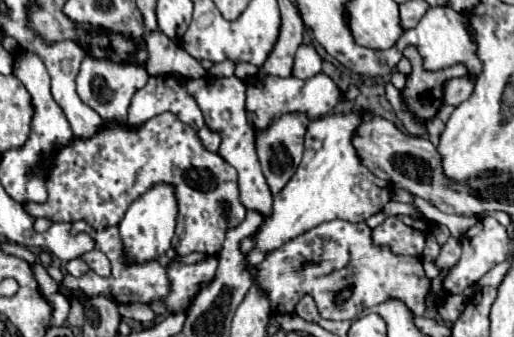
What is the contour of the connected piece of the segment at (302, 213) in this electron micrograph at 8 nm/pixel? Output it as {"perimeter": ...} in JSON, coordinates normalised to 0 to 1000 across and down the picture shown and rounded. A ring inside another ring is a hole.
{"perimeter":[[[683,329],[671,341],[636,341],[636,347],[621,347],[613,359],[601,365],[597,395],[593,395],[593,448],[589,448],[589,472],[574,507],[574,519],[562,531],[562,543],[531,585],[531,620],[523,638],[512,644],[512,662],[504,668],[504,680],[492,697],[496,733],[488,751],[477,757],[481,774],[481,798],[484,810],[496,822],[500,816],[500,792],[504,780],[531,745],[543,739],[547,727],[554,727],[558,715],[574,709],[578,697],[617,674],[628,656],[648,656],[648,650],[671,650],[683,662],[698,662],[710,656],[714,644],[737,632],[749,608],[749,596],[757,591],[757,543],[745,531],[733,531],[726,513],[714,513],[714,501],[706,501],[706,490],[698,490],[698,466],[691,466],[691,436],[683,430],[683,407],[691,395],[691,383],[698,377],[702,359],[702,329]]]}

